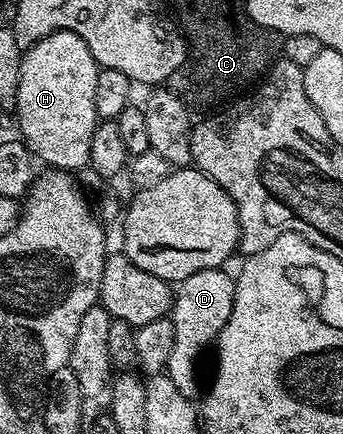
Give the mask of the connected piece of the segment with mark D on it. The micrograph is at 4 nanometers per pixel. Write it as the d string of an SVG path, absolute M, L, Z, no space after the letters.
M213 267L200 273L192 273L177 284L172 320L175 327L175 341L168 357L164 371L170 376L173 384L180 389L184 397L191 401L203 394L202 362L206 359L206 350L215 346L218 334L224 329L234 304L235 276L226 269Z

